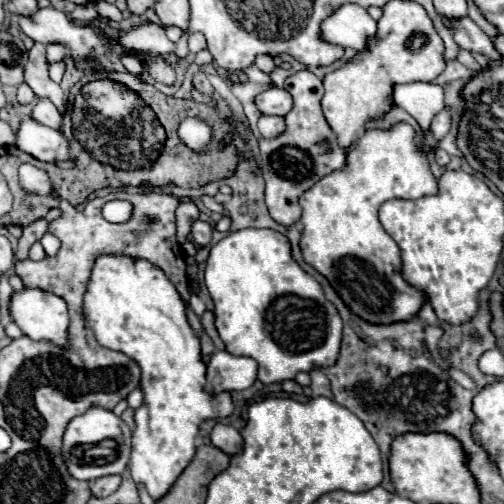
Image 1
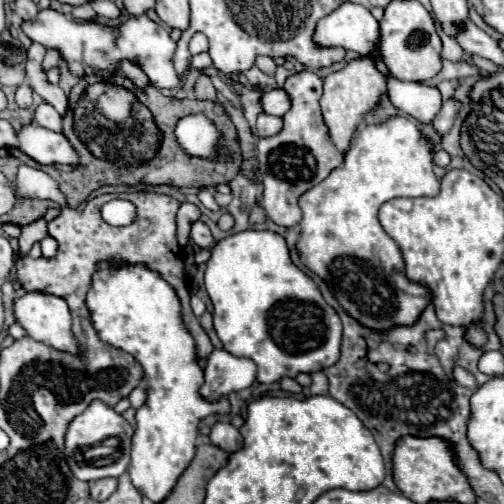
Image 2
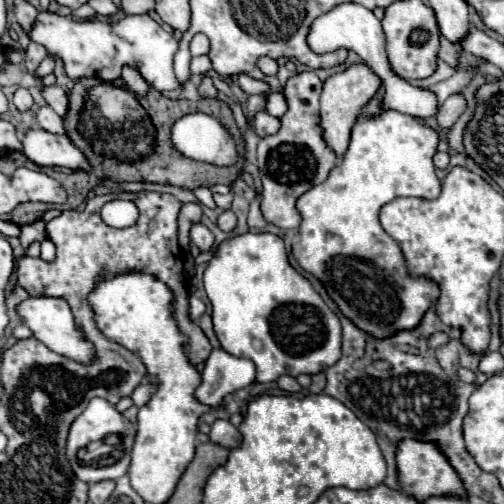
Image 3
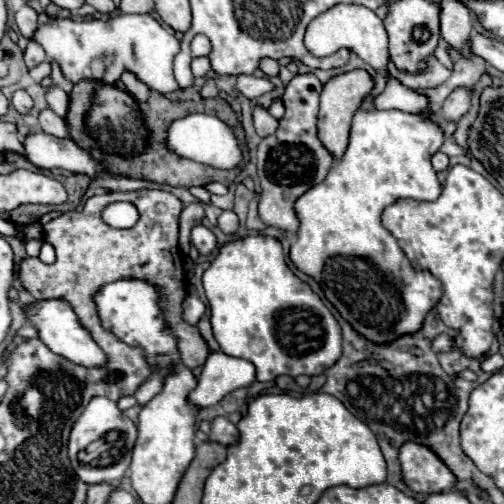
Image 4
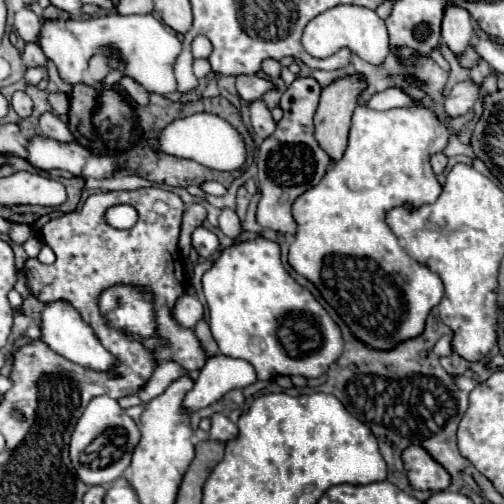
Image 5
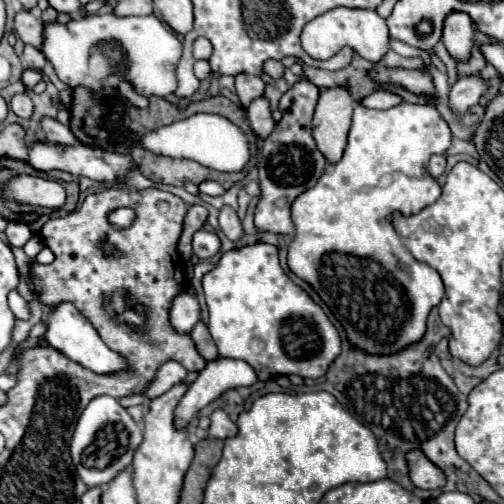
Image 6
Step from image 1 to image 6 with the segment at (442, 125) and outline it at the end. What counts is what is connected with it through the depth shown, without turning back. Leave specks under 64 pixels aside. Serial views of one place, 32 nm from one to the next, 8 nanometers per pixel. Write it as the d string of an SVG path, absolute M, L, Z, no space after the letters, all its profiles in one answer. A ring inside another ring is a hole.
M466 76L466 78L458 80L450 88L450 96L448 96L450 110L456 114L464 114L468 108L478 104L478 100L486 92L486 88L488 88L488 84L474 76Z

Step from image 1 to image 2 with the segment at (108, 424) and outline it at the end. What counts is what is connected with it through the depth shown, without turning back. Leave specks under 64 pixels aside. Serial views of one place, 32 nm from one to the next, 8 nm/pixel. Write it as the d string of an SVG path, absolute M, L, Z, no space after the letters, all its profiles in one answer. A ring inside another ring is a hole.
M92 402L80 416L76 416L70 422L66 432L64 456L72 474L78 480L86 480L86 482L94 482L108 476L118 478L120 474L126 472L130 462L132 434L134 434L132 426L120 414L116 414L110 406L102 402Z

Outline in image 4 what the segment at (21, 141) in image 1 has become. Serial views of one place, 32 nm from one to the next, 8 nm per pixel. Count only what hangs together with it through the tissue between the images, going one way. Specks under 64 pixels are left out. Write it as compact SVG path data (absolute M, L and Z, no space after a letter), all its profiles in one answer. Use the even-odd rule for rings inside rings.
M32 132L24 138L24 150L26 158L38 168L64 168L88 176L98 176L104 172L104 164L94 162L70 138L56 138L46 132Z

